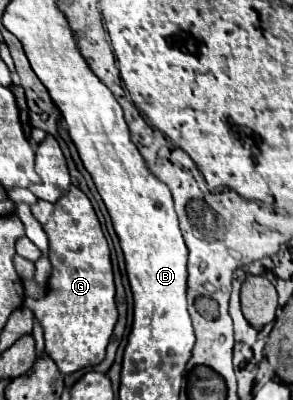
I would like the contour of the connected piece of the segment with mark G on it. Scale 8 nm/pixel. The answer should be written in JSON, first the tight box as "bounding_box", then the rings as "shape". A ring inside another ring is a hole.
{"bounding_box":[32,185,118,375],"shape":[[[72,185],[56,203],[38,201],[32,215],[42,223],[50,241],[52,275],[44,299],[32,307],[40,319],[46,337],[46,351],[56,361],[60,373],[68,375],[84,367],[96,367],[104,361],[110,337],[118,323],[116,285],[110,259],[110,247],[90,199]]]}

